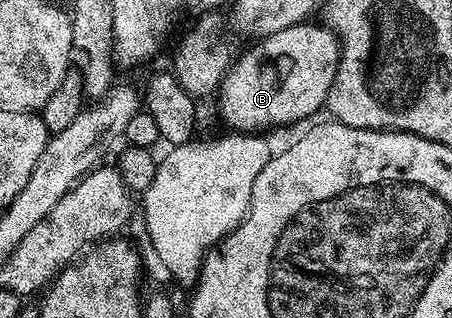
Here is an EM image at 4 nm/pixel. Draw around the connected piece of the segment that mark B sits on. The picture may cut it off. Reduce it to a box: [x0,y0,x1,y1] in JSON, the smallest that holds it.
[219,22,339,134]

